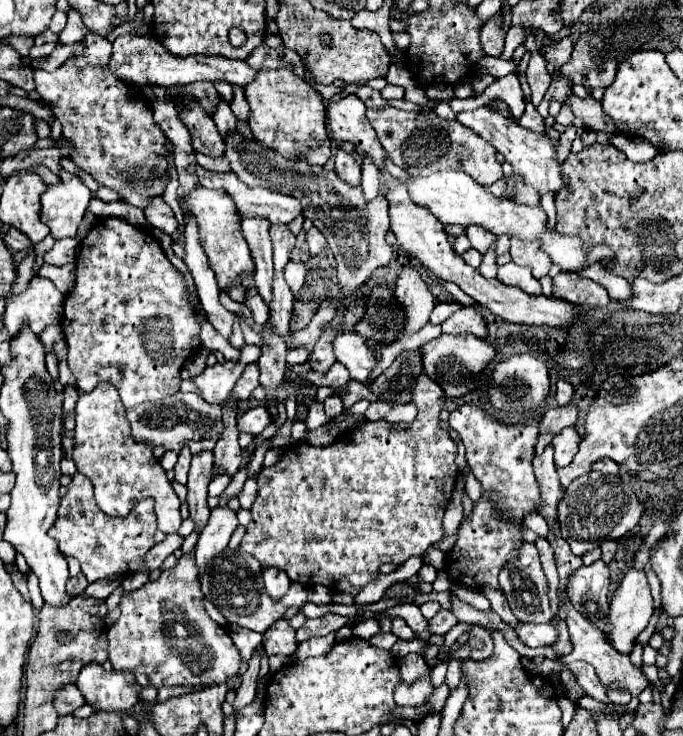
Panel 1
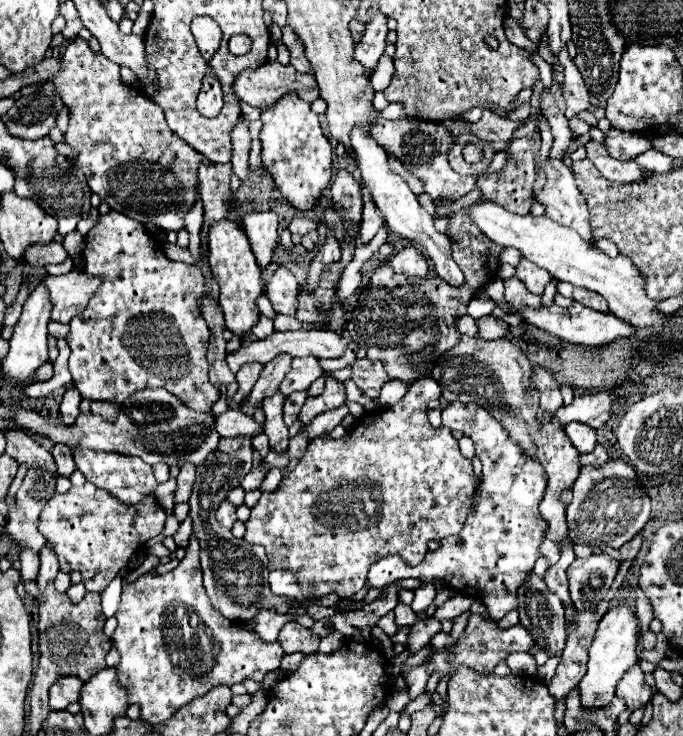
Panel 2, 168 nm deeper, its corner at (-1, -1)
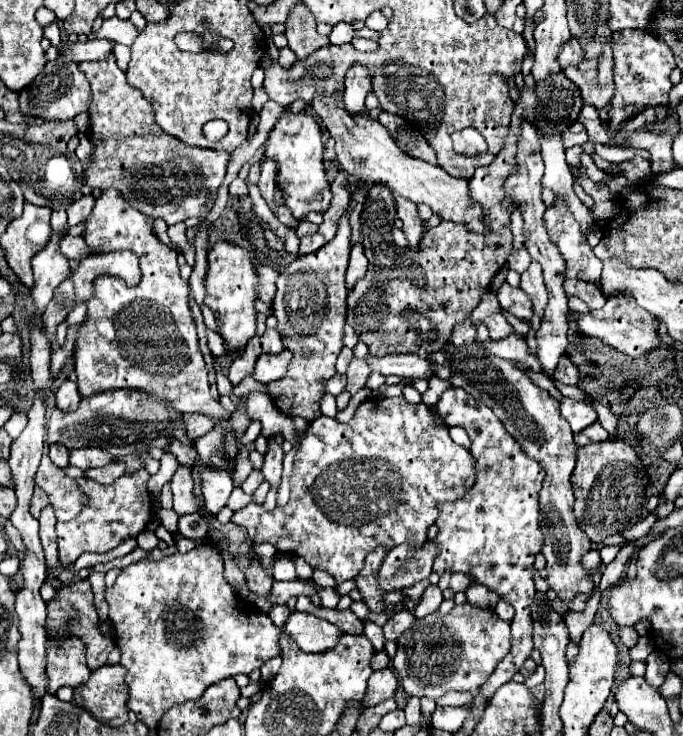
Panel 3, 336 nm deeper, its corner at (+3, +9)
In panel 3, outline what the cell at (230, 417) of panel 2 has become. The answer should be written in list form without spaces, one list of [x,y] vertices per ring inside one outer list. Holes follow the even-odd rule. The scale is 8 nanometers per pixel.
[[[186,414],[186,436],[188,440],[198,440],[202,434],[208,434],[214,428],[212,418],[202,416],[202,414]]]

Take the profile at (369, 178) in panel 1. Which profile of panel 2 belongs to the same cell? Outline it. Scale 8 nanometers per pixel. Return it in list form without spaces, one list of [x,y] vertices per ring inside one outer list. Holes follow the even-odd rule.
[[[366,194],[364,196],[364,214],[362,214],[362,222],[360,222],[360,242],[368,244],[382,224],[384,224],[384,220],[382,220],[382,214],[378,212],[378,206],[374,204],[372,196]]]

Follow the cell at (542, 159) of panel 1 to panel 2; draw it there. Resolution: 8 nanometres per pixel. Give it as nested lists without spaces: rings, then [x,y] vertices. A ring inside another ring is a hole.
[[[548,158],[546,162],[540,162],[538,168],[544,170],[546,184],[536,188],[534,200],[546,208],[548,218],[574,228],[588,244],[592,244],[588,208],[582,192],[578,192],[572,170],[558,158]]]

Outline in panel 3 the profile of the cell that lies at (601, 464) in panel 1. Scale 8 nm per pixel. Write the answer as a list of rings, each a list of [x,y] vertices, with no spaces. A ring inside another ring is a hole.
[[[594,422],[594,426],[588,426],[582,434],[576,434],[574,440],[578,446],[584,446],[584,444],[592,444],[592,442],[604,442],[608,440],[610,434],[600,426],[600,422]]]

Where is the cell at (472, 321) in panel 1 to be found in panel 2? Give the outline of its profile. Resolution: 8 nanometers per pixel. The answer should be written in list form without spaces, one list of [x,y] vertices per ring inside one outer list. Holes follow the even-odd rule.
[[[482,316],[476,320],[476,326],[478,326],[478,336],[484,338],[484,340],[496,340],[496,338],[502,338],[506,334],[506,328],[508,324],[494,318],[494,316]]]

